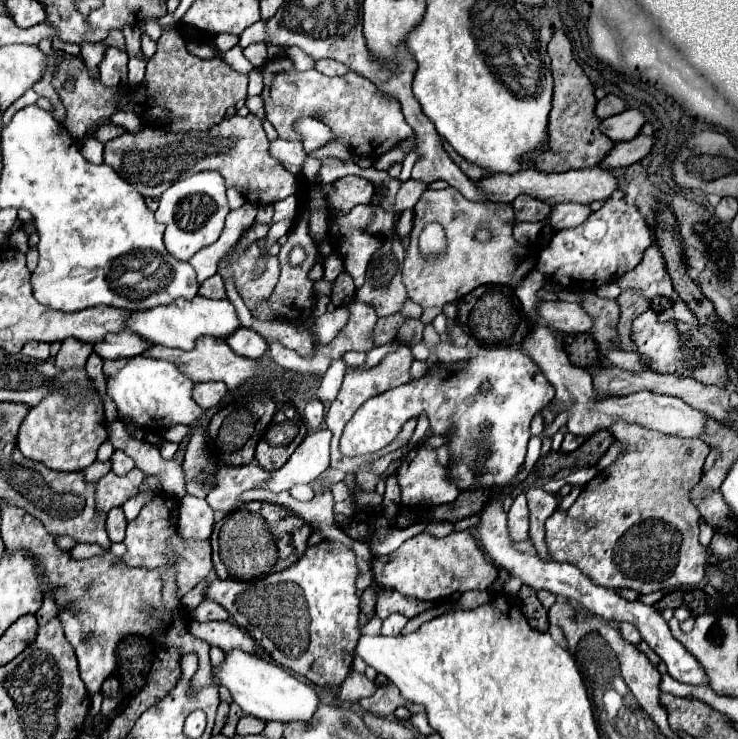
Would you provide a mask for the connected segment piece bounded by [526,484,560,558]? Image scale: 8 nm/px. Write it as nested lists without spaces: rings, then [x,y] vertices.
[[[528,486],[526,488],[526,500],[530,508],[530,538],[536,546],[536,552],[540,558],[548,558],[546,546],[542,542],[542,522],[558,508],[558,498],[550,492],[546,492],[540,486]]]

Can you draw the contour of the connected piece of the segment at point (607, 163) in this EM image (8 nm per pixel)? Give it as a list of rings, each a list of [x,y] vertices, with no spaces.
[[[646,124],[644,130],[640,130],[640,134],[634,140],[626,140],[626,142],[616,142],[614,150],[602,160],[602,168],[626,168],[632,166],[636,162],[640,162],[642,158],[646,158],[652,150],[652,146],[656,144],[656,130],[652,124]]]

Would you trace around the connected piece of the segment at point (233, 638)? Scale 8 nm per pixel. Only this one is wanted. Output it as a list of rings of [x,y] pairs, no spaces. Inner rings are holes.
[[[192,620],[188,624],[188,632],[194,638],[208,642],[208,646],[218,646],[226,654],[232,650],[242,650],[242,652],[248,652],[256,658],[264,658],[264,650],[256,644],[256,640],[252,636],[248,636],[248,632],[236,624]]]

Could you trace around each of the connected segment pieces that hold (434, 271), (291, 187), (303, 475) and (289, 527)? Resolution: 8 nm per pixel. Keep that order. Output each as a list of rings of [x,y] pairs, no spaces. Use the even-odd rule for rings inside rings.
[[[426,188],[418,204],[414,206],[414,228],[410,234],[410,246],[406,250],[406,258],[402,266],[404,286],[410,294],[410,300],[420,304],[422,308],[428,308],[428,306],[444,306],[448,302],[456,302],[482,284],[502,284],[516,290],[526,278],[526,274],[536,266],[538,256],[534,248],[530,252],[528,246],[524,248],[520,242],[516,242],[512,234],[512,226],[514,226],[514,212],[510,204],[488,206],[488,204],[466,200],[454,188],[446,188],[446,190]],[[430,220],[436,220],[444,226],[448,238],[448,254],[436,264],[422,266],[416,242],[418,242],[420,228]],[[482,222],[490,224],[490,228],[494,230],[494,240],[486,244],[476,242],[472,238],[474,226],[480,226]]]
[[[254,114],[224,118],[220,124],[204,132],[162,132],[158,128],[146,126],[138,134],[122,134],[104,144],[104,164],[114,168],[114,172],[136,186],[142,196],[158,198],[170,184],[192,176],[202,170],[216,170],[226,180],[226,186],[238,186],[242,196],[256,204],[274,204],[290,194],[296,194],[298,180],[280,162],[268,154],[268,138],[262,128],[260,118]]]
[[[320,428],[316,432],[306,434],[302,444],[294,450],[288,462],[274,472],[272,480],[262,488],[272,492],[288,490],[292,484],[310,484],[314,482],[328,466],[328,448],[330,448],[330,430]]]
[[[250,502],[248,510],[260,514],[266,520],[270,534],[274,538],[278,560],[270,568],[270,572],[278,572],[278,570],[284,570],[284,566],[294,564],[294,560],[298,560],[300,554],[306,550],[306,540],[312,532],[312,526],[306,524],[296,514],[292,514],[290,510],[276,504]]]

